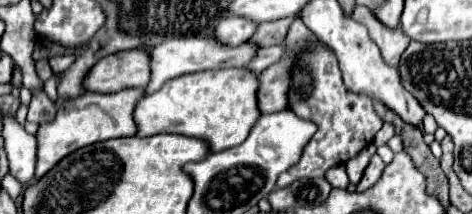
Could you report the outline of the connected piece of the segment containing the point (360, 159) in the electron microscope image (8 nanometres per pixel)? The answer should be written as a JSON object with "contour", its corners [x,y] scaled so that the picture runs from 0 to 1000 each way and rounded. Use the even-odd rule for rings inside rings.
{"contour":[[[775,687],[775,696],[767,696],[767,715],[746,734],[742,752],[733,752],[729,780],[733,780],[733,808],[742,827],[742,855],[754,864],[767,836],[767,808],[771,808],[771,790],[775,790],[775,771],[792,715],[797,715],[797,687]]]}

